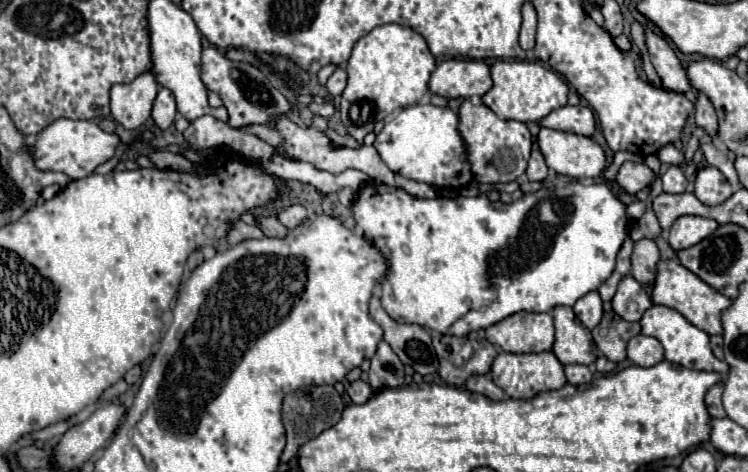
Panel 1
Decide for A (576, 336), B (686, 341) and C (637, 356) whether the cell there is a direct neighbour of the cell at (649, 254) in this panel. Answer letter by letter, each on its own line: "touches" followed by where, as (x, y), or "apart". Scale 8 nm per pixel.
A: apart
B: apart
C: apart

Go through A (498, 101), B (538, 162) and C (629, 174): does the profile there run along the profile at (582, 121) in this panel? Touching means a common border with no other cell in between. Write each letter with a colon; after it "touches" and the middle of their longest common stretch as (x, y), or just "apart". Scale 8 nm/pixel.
A: touches (551, 112)
B: apart
C: apart

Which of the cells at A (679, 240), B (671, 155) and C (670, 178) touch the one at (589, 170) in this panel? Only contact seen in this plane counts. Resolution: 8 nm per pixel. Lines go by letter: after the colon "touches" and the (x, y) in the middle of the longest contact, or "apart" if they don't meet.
A: apart
B: apart
C: apart

